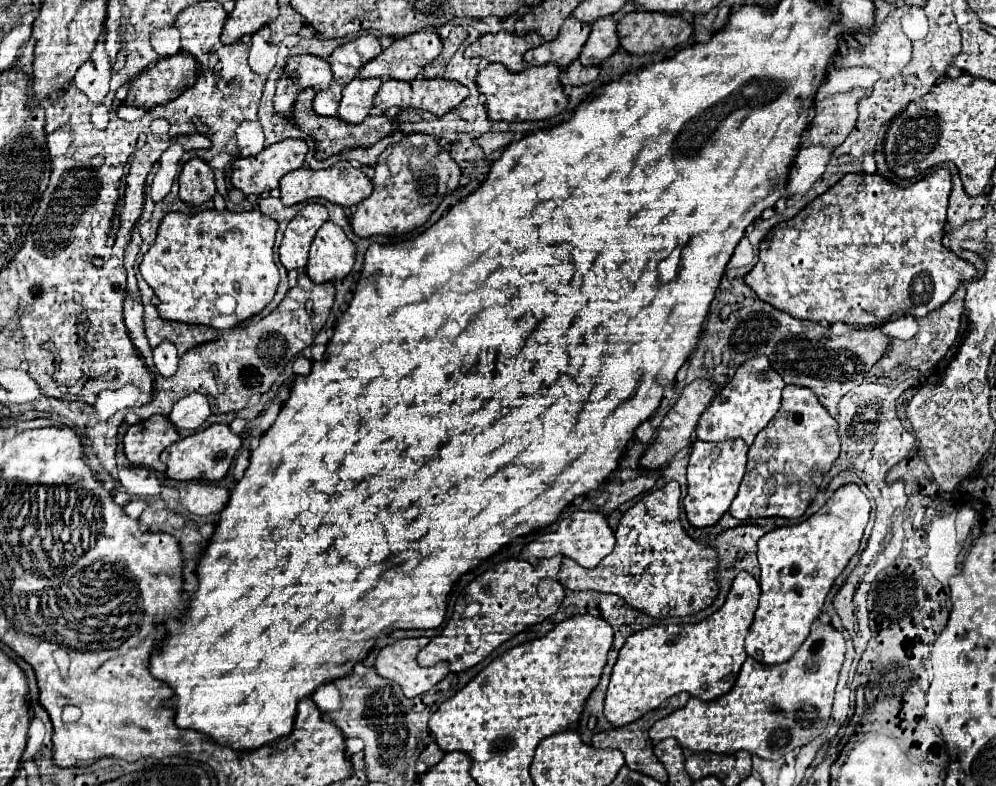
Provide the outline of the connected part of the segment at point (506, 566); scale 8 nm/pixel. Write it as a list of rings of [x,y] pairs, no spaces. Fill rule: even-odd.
[[[562,556],[538,560],[538,564],[508,558],[472,580],[456,602],[456,610],[444,630],[418,654],[420,666],[434,666],[440,660],[448,660],[452,672],[468,670],[514,634],[556,614],[564,600],[564,588],[558,580],[560,562]],[[472,602],[480,604],[480,612],[474,616],[464,616],[464,608]]]

